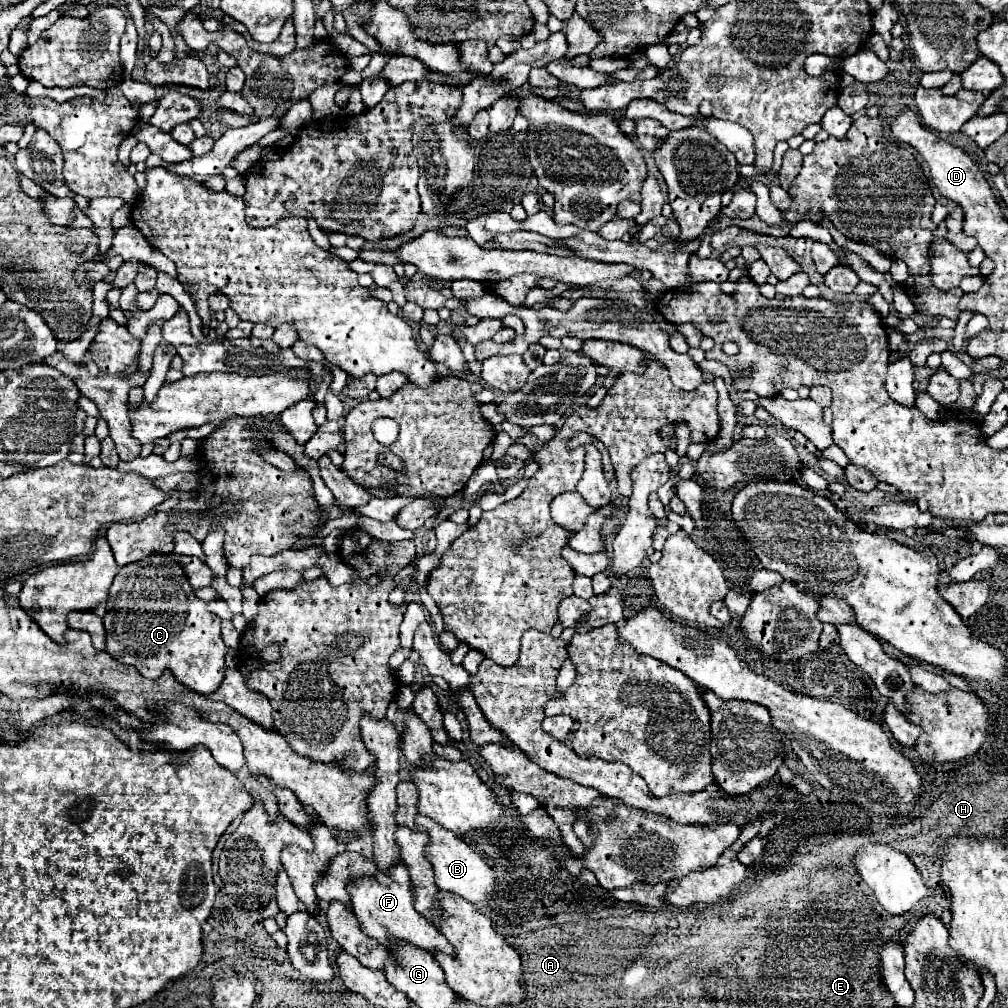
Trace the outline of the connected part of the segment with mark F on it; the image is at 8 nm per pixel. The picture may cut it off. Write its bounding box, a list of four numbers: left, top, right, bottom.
[348,864,454,958]

